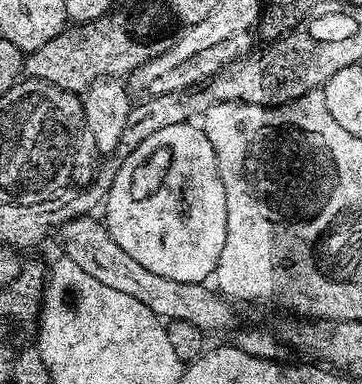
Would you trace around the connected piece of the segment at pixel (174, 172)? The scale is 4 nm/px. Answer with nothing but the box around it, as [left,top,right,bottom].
[104,122,228,283]

